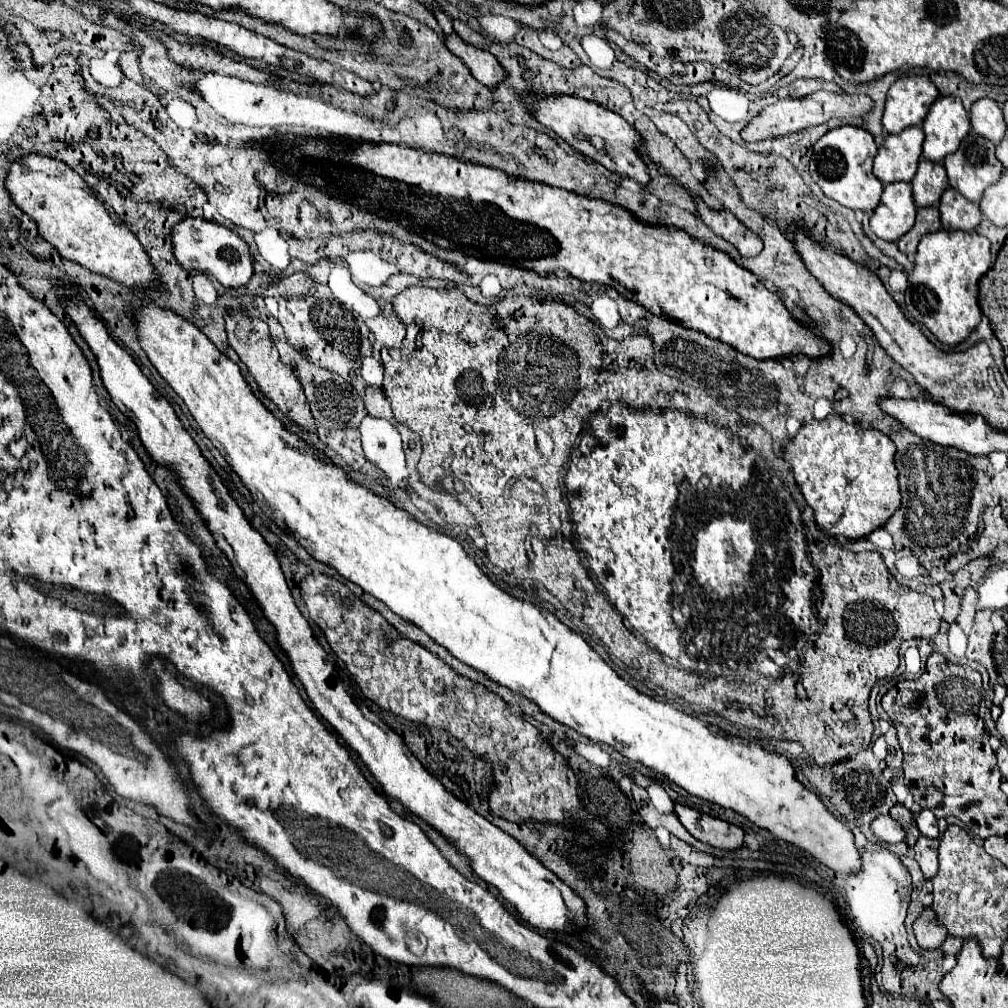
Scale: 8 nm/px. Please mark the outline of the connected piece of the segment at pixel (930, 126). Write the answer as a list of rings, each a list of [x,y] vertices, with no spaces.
[[[956,96],[938,98],[924,118],[924,158],[942,162],[950,152],[956,152],[960,142],[970,132],[970,118]]]

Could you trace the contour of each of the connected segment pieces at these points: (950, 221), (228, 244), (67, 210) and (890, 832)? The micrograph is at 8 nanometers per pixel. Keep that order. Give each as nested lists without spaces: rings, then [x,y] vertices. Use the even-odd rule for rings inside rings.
[[[948,188],[942,194],[938,210],[940,210],[942,226],[946,230],[966,230],[966,232],[970,232],[970,230],[976,230],[976,226],[982,220],[982,212],[980,212],[978,204],[966,200],[954,188]]]
[[[184,218],[170,230],[170,244],[174,260],[188,272],[204,272],[216,278],[224,288],[238,288],[248,284],[252,276],[252,256],[248,244],[232,230],[204,220],[204,218]]]
[[[38,154],[22,156],[8,170],[6,192],[12,202],[36,222],[38,234],[50,242],[62,258],[110,276],[130,288],[162,288],[138,238],[122,220],[116,222],[106,212],[92,188],[68,164]]]
[[[878,816],[878,818],[870,824],[870,830],[872,830],[872,834],[874,834],[878,840],[882,840],[882,842],[886,842],[886,844],[898,844],[898,842],[904,840],[904,830],[902,830],[902,826],[900,826],[894,818],[890,818],[890,816]]]

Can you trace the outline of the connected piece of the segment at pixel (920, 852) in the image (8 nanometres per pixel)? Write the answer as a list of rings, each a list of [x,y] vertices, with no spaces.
[[[920,836],[914,844],[914,860],[920,864],[926,878],[932,878],[938,872],[938,840]]]

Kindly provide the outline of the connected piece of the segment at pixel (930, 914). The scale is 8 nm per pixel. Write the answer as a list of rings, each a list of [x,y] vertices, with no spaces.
[[[926,908],[918,916],[918,920],[914,922],[914,934],[916,934],[916,940],[922,950],[936,950],[948,938],[946,930],[938,928],[938,924],[934,924],[934,910],[932,908]]]

